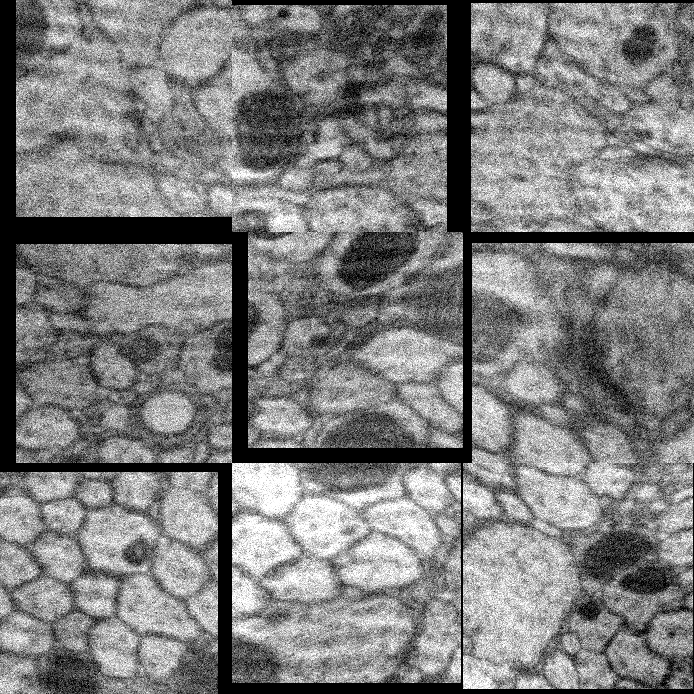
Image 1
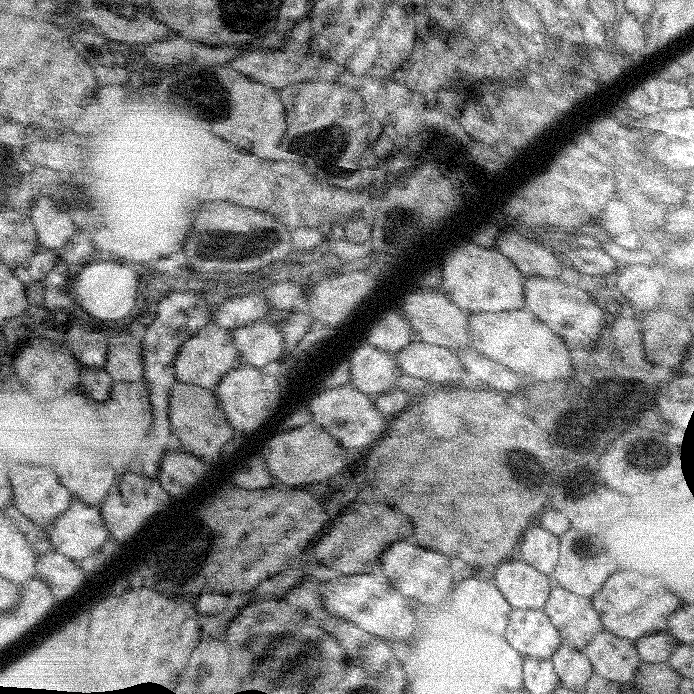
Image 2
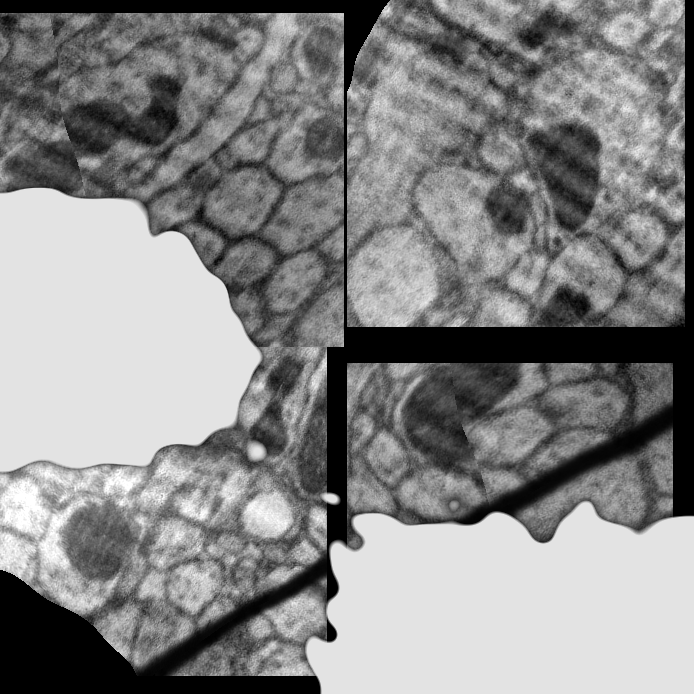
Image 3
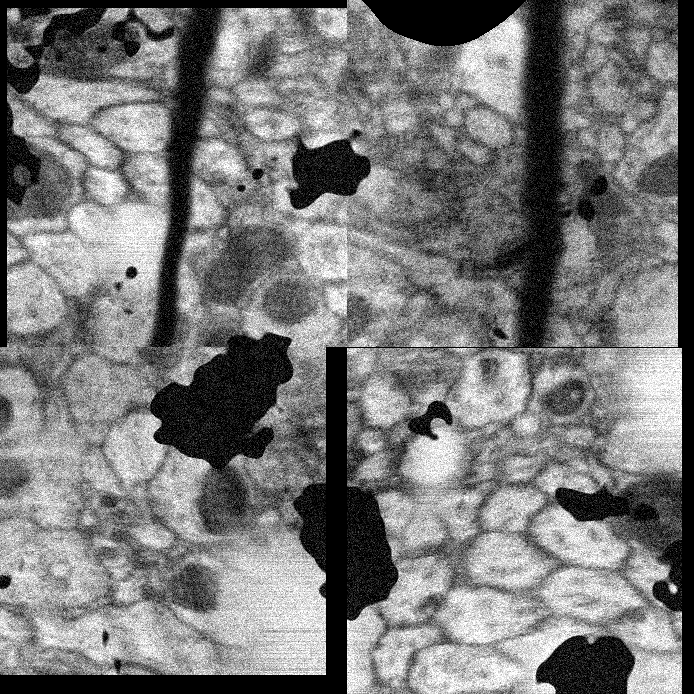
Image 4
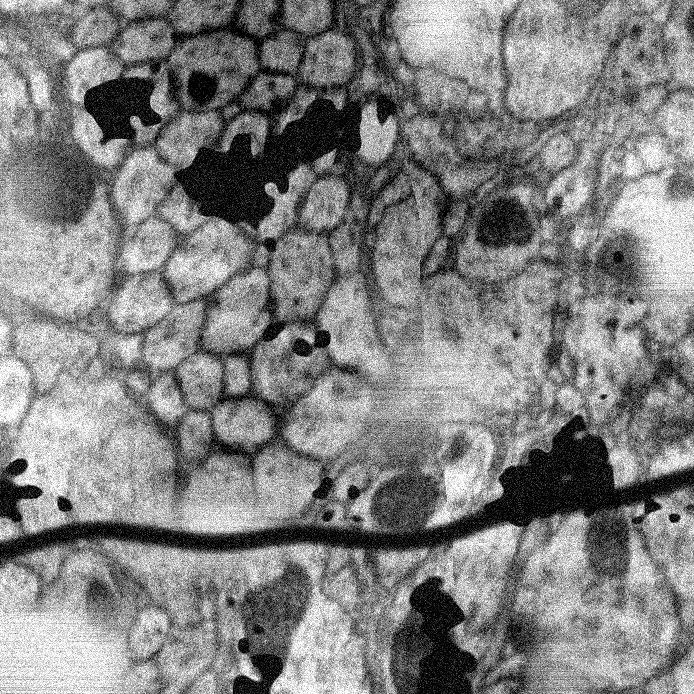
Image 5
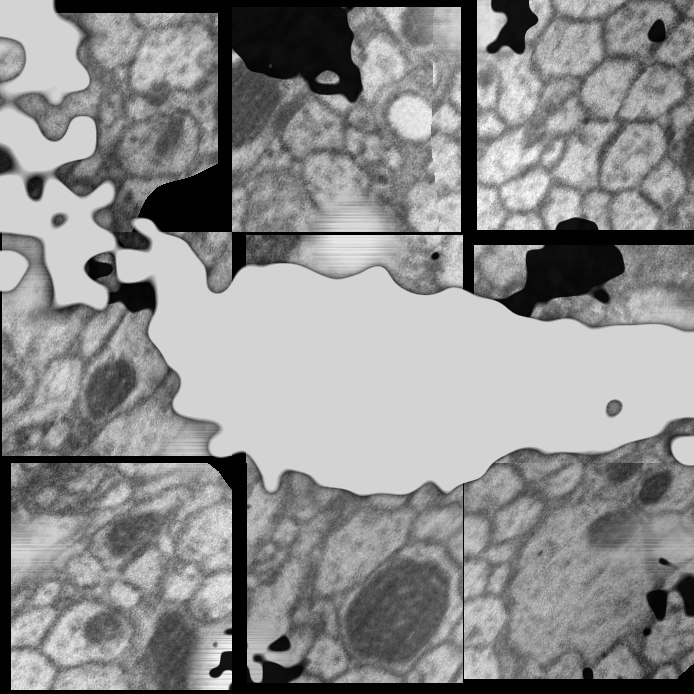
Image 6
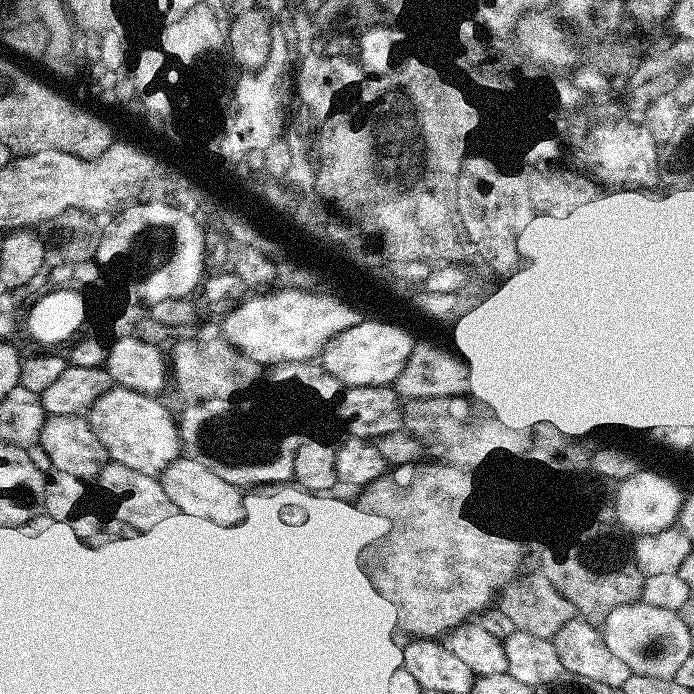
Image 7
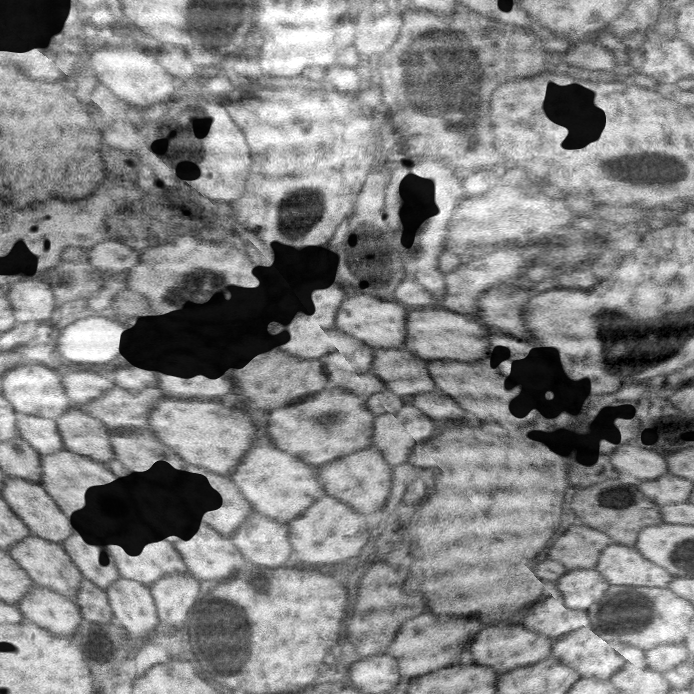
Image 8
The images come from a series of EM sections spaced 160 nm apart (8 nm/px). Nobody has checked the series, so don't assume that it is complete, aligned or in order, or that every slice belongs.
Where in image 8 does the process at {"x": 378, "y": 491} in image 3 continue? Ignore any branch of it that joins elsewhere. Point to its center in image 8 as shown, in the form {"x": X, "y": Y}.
{"x": 127, "y": 407}

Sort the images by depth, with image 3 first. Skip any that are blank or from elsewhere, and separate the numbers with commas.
3, 6, 2, 4, 1, 7, 8, 5

